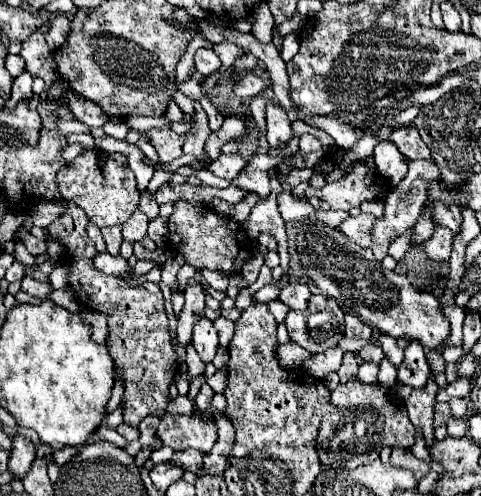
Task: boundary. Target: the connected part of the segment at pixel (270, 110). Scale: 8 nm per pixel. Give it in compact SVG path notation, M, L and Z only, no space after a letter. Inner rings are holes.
M268 100L268 104L266 104L266 122L268 122L268 142L270 142L270 146L284 144L292 138L290 118L288 118L286 110L280 104L276 104L274 100Z

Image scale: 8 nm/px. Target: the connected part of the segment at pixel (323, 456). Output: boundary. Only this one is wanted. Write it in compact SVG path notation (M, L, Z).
M352 378L348 384L338 384L332 392L336 412L324 416L316 440L322 466L356 468L378 458L384 446L410 448L414 444L414 426L408 418L404 400L390 388L380 384L364 384Z

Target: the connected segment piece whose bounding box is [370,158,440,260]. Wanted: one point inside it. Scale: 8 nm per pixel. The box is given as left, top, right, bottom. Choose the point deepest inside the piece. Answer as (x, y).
(403, 206)

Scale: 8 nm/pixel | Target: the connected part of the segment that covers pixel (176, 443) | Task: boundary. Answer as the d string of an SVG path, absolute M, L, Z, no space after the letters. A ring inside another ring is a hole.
M164 414L160 418L158 436L164 444L168 444L174 450L198 448L208 454L218 438L218 432L216 432L214 420L204 420L198 414L192 414L192 416ZM168 422L170 422L170 426L168 426Z

